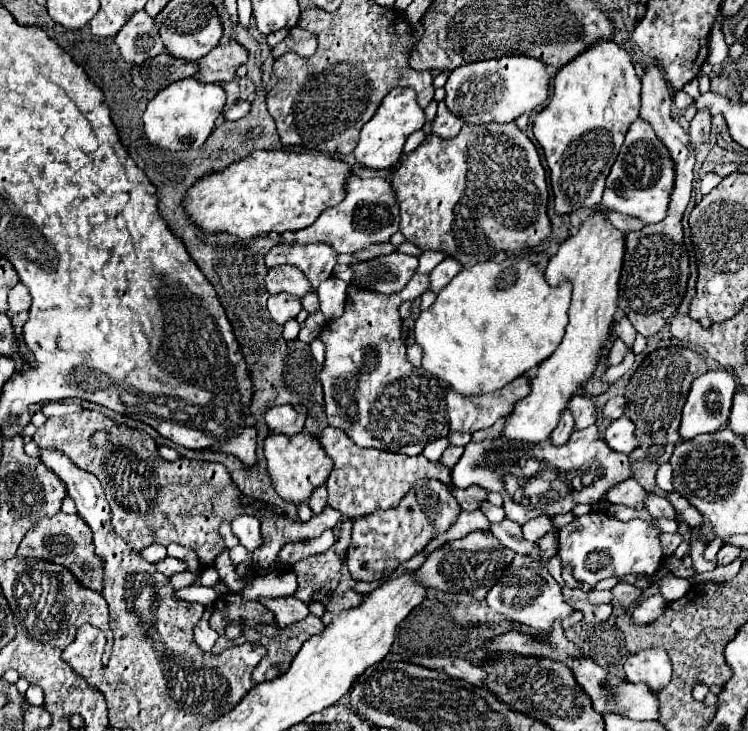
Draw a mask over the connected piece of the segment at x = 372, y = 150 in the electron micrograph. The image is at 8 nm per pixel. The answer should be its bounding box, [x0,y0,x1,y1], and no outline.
[353,87,425,169]

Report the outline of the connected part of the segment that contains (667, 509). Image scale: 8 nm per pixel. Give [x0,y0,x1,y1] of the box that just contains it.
[645,493,677,521]

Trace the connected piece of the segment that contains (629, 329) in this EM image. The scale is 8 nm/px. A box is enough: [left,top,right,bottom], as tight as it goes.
[613,315,635,347]

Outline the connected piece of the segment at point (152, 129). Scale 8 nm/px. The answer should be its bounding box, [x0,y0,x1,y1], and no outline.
[143,79,225,151]

